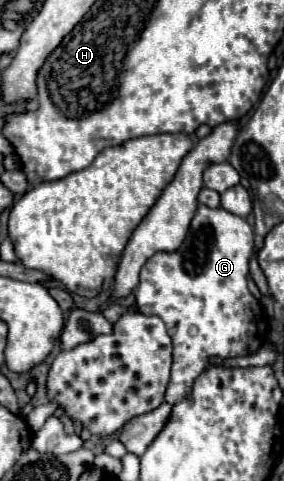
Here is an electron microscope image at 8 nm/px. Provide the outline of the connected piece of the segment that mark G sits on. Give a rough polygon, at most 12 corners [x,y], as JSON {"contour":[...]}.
{"contour":[[198,205],[178,251],[140,271],[136,305],[174,343],[170,405],[212,357],[258,351],[254,231]]}

